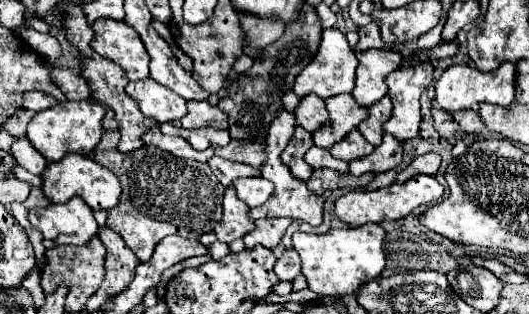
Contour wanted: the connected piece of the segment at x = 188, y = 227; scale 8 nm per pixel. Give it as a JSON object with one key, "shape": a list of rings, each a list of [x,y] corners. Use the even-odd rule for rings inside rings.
{"shape":[[[105,131],[93,159],[113,171],[121,181],[123,193],[117,207],[107,211],[107,225],[125,239],[141,263],[151,259],[157,243],[167,235],[199,239],[203,233],[213,231],[223,215],[225,187],[207,165],[179,159],[153,145],[121,153],[115,149],[117,141],[119,131]]]}

